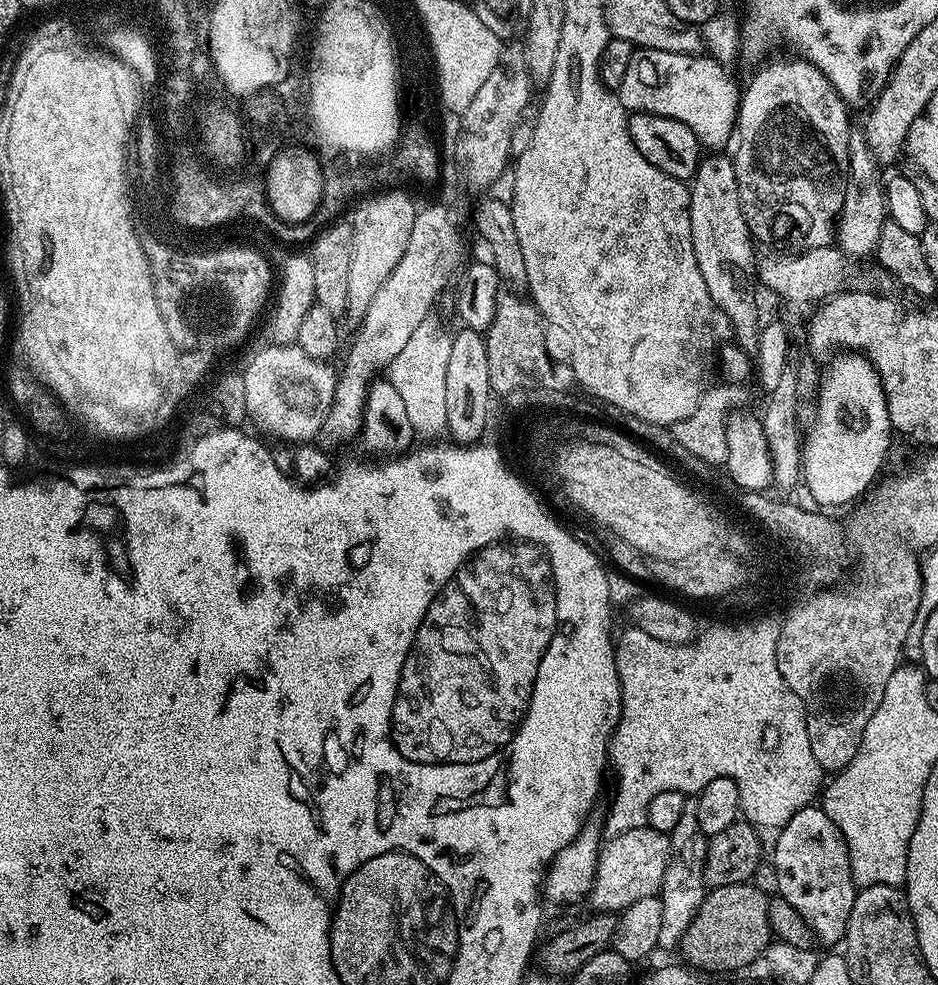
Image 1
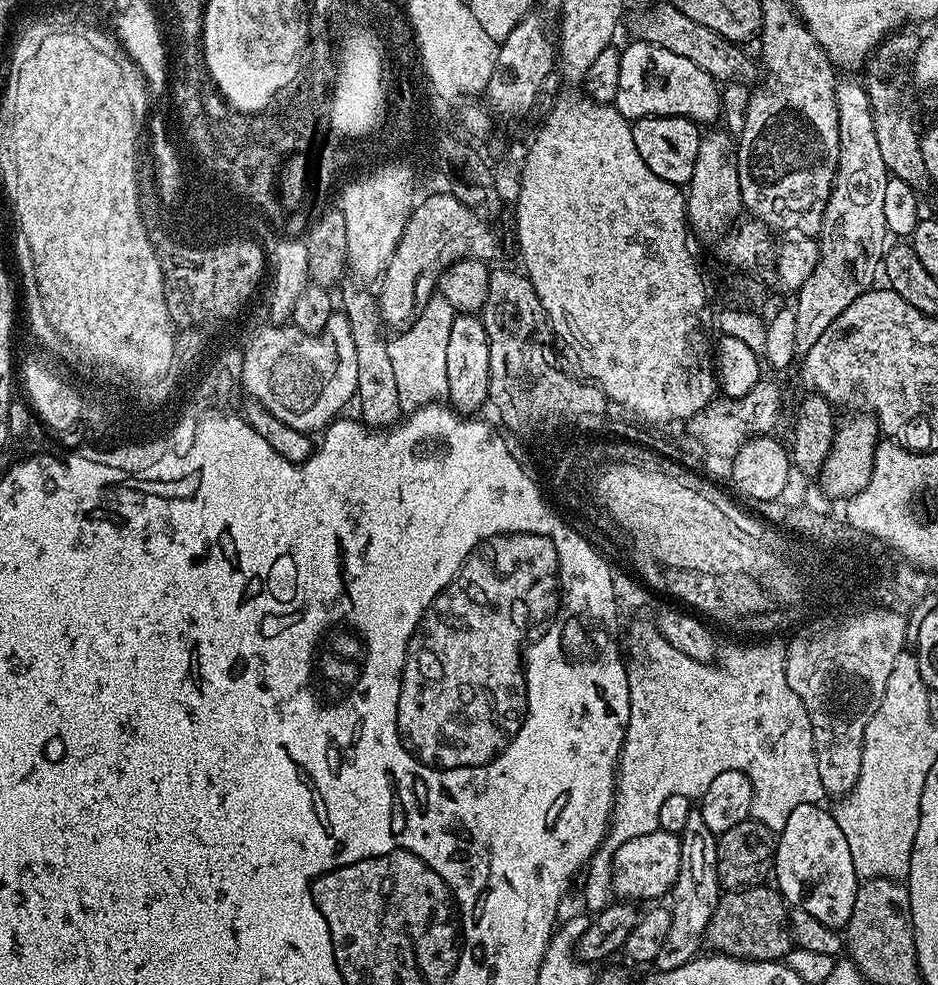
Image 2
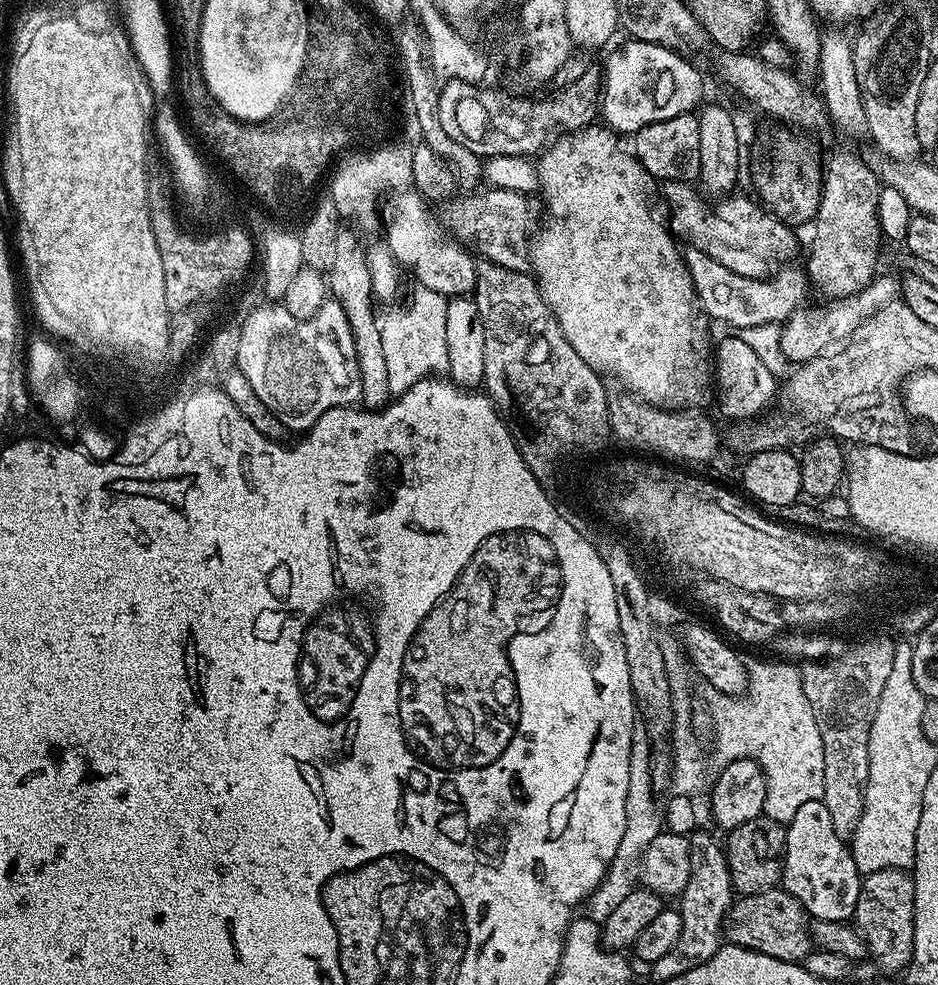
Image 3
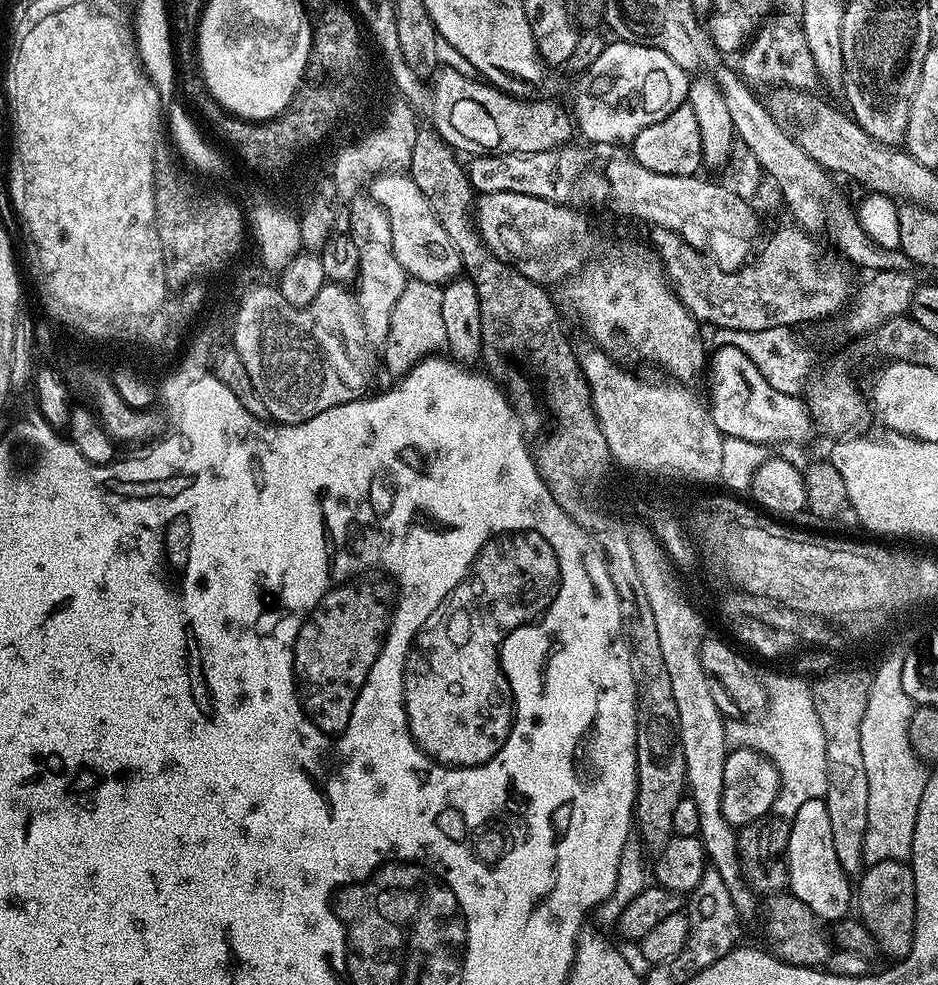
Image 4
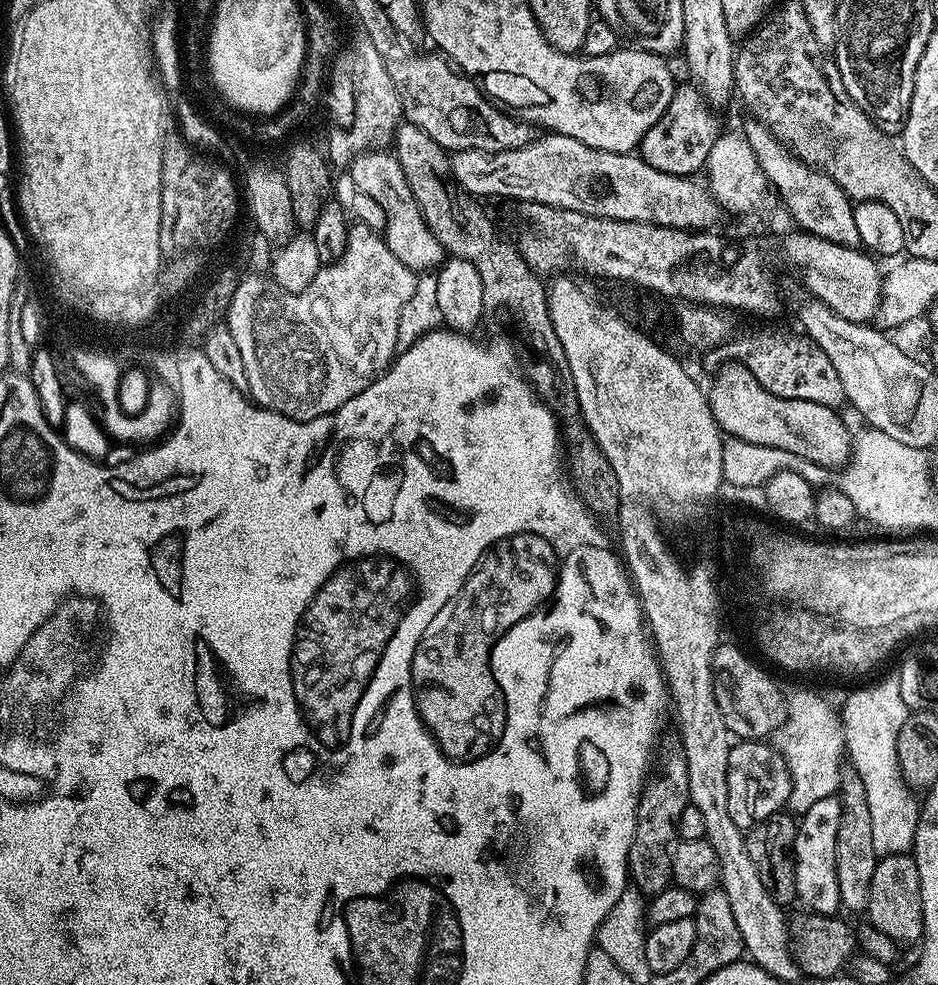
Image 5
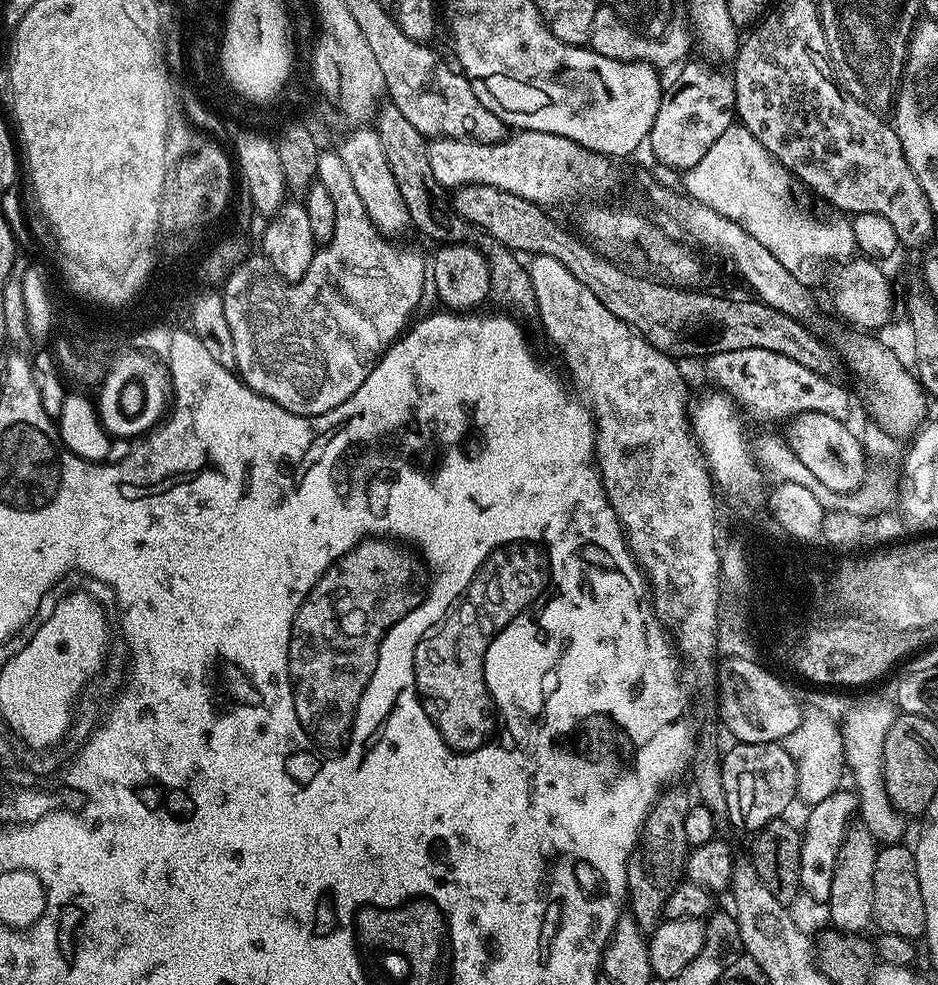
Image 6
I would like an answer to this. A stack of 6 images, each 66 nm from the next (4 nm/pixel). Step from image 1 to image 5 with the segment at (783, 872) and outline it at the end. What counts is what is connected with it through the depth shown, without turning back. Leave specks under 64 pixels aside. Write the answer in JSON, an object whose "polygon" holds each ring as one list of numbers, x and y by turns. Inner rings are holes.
{"polygon":[[839,795,821,798,799,817,794,838,796,859,796,899,817,916,836,916,842,905,838,894,838,870,836,869,836,843,838,842,838,818,842,814]]}

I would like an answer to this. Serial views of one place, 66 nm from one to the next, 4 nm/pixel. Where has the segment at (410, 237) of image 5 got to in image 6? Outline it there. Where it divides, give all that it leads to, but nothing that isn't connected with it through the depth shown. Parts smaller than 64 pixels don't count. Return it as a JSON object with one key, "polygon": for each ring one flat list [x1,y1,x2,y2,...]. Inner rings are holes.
{"polygon":[[370,126,355,127,339,145,336,151,342,162,346,163,346,170,349,171,354,183,354,190,361,198,362,204,366,207,367,214,374,222,376,228,384,236,389,238,397,237,411,225,409,211,402,199,398,189,398,182,395,181,394,172,386,159,386,152,382,147,380,135]]}

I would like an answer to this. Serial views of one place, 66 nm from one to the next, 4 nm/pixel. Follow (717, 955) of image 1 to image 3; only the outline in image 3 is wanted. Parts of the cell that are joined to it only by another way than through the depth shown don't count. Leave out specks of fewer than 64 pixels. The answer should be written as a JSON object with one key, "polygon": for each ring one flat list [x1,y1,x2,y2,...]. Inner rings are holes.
{"polygon":[[777,886,762,894,740,896,728,909,726,940,762,954,770,954,779,960,803,962,814,951,809,932,810,917,804,907,783,887]]}

